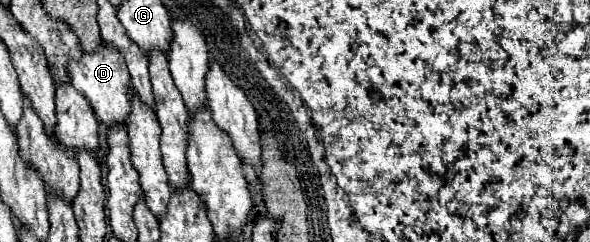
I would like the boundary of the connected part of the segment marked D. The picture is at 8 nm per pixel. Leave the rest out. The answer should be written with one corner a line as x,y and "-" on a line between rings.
101,45
93,53
85,53
81,59
71,59
69,61
69,77
73,87
85,95
97,115
99,121
103,121
107,127
113,123
123,123
127,113
129,113
129,101
127,101
127,89
129,89
129,73
125,67
125,59
121,59
121,53
115,47

